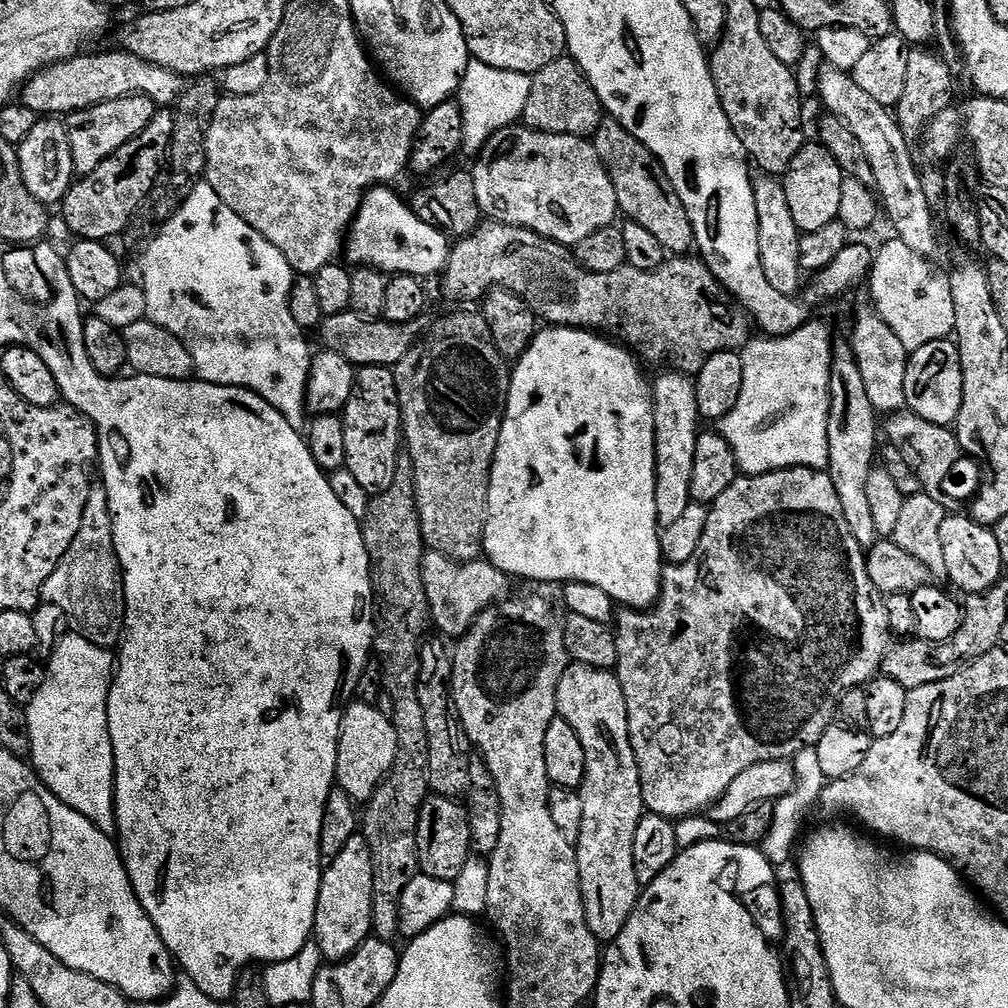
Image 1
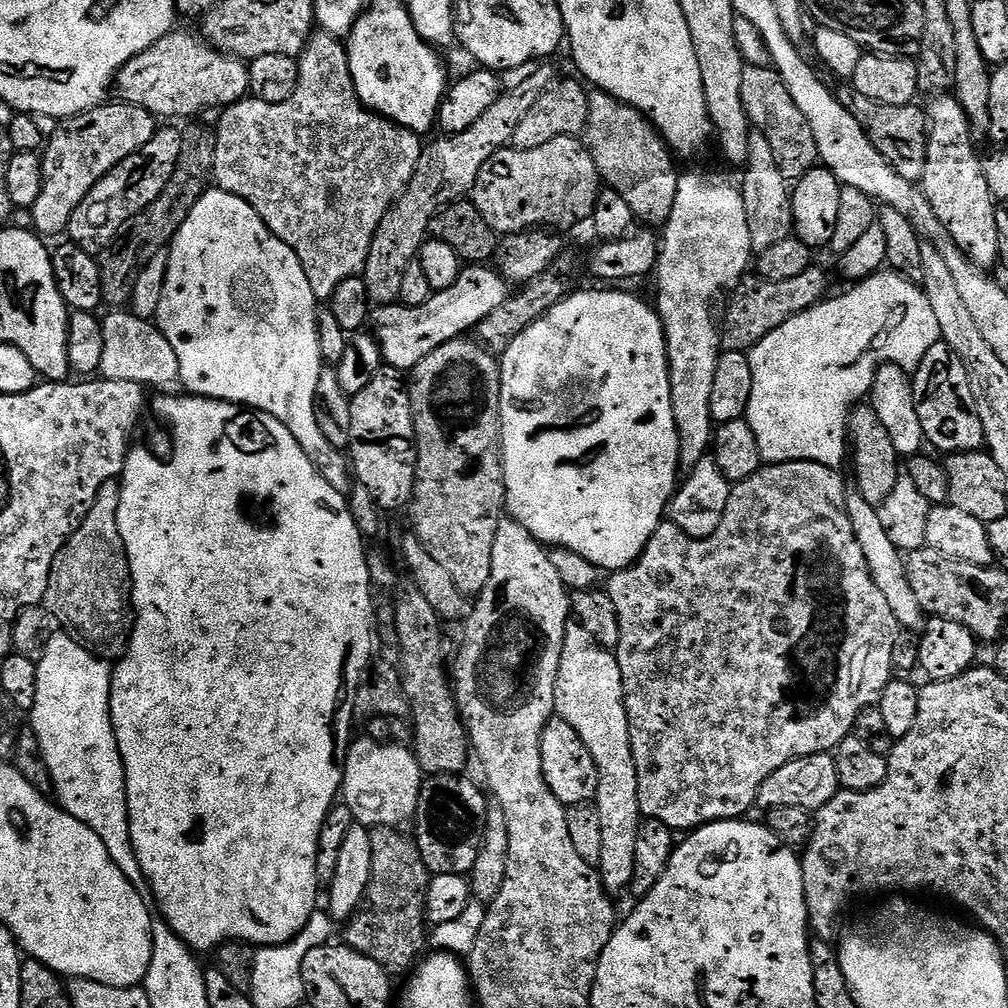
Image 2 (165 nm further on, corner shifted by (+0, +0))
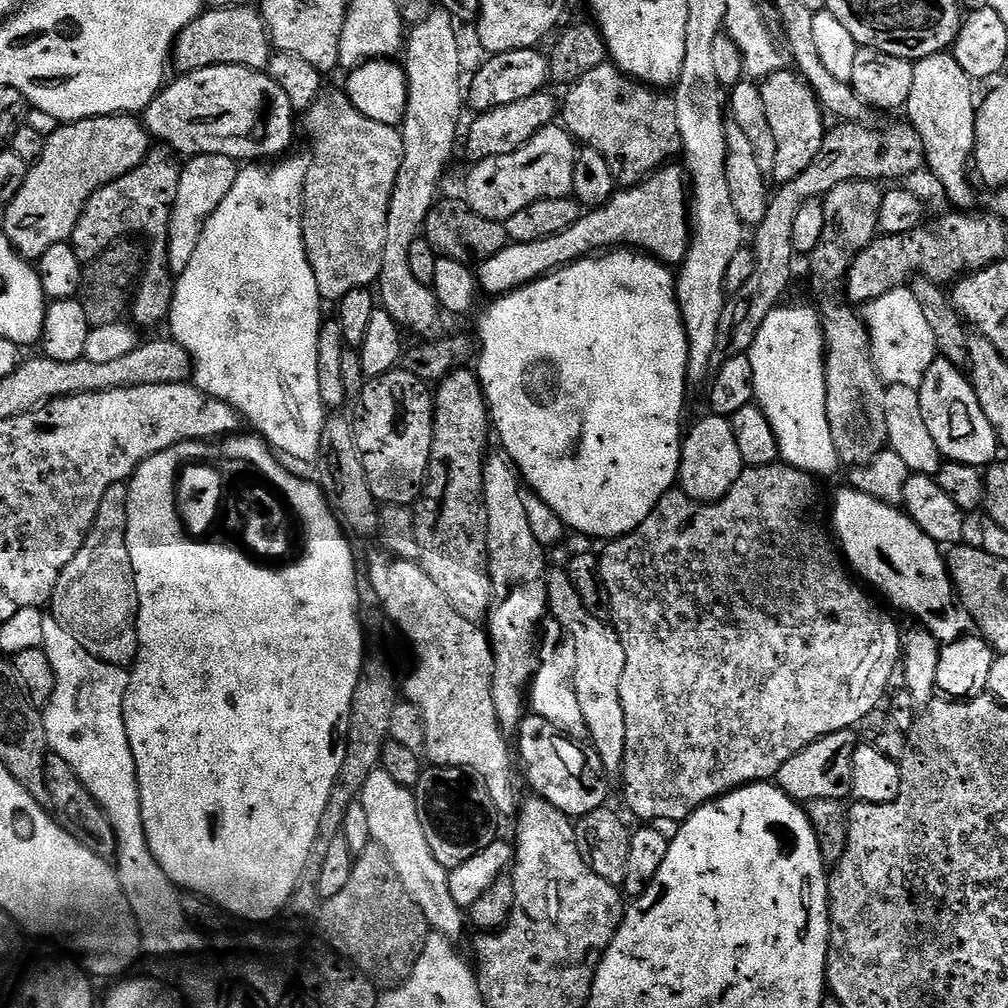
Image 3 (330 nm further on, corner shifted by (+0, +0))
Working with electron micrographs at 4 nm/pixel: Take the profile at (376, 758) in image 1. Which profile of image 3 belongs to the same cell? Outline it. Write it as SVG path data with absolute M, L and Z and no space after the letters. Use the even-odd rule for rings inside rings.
M378 767L372 769L370 778L366 778L366 786L362 786L358 802L362 810L366 810L373 841L383 850L396 879L406 886L410 896L418 902L422 914L426 914L429 929L449 938L462 935L464 924L466 926L466 912L458 906L458 902L454 902L454 894L450 894L449 869L441 866L438 858L434 858L434 850L430 850L430 842L426 842L426 834L418 818L415 791L400 785L384 768Z

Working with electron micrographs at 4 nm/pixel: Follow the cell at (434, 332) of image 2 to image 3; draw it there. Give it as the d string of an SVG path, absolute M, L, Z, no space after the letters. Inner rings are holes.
M672 162L633 188L613 192L606 203L585 211L578 222L574 222L570 230L562 230L562 234L534 240L531 244L508 243L494 258L479 265L478 284L484 287L488 298L507 296L567 264L576 264L609 250L635 250L662 264L679 266L684 263L691 241L690 184L685 169Z

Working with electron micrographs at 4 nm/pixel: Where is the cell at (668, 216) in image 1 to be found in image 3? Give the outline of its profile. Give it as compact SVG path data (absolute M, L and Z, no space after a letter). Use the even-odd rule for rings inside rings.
M605 62L602 66L598 66L598 70L590 70L590 74L586 74L577 84L571 85L567 89L568 97L562 100L562 124L572 133L573 137L581 145L598 150L598 154L602 154L604 164L610 166L612 176L615 178L617 185L624 188L633 188L636 184L642 183L643 180L648 179L656 173L659 168L665 167L673 158L681 155L681 148L683 146L682 130L678 130L678 110L676 109L676 101L671 95L663 96L663 91L657 90L655 87L647 84L641 84L639 80L633 80L631 76L620 71L615 64L611 62Z

